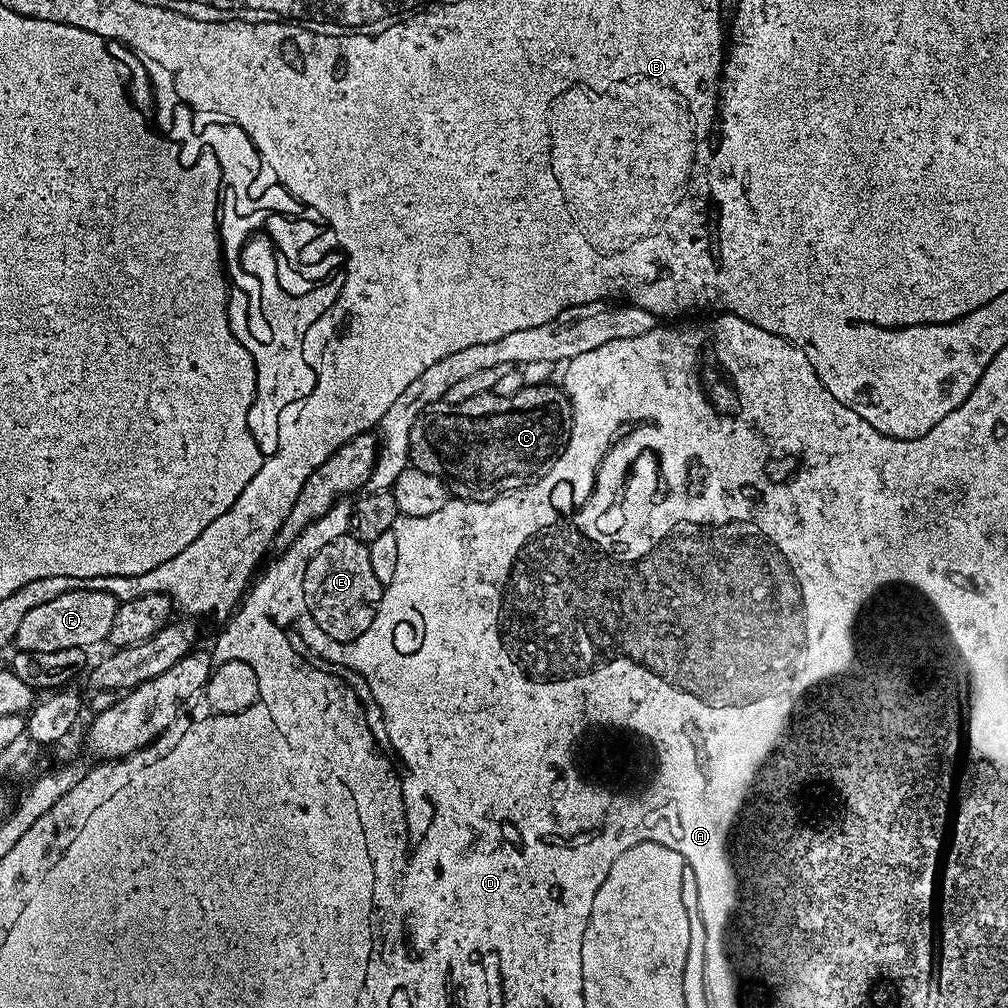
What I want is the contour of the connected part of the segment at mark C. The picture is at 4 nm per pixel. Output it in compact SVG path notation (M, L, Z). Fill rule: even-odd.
M529 383L509 396L489 390L479 392L477 396L467 396L457 404L431 404L410 430L408 458L411 467L445 481L455 499L486 502L505 492L517 492L520 488L537 484L543 478L546 466L551 465L567 444L571 428L572 404L563 387Z

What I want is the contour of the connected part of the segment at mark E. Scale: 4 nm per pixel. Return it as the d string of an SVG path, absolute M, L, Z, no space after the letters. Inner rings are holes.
M351 534L334 538L334 542L329 542L322 550L318 550L318 554L314 554L314 558L310 558L310 562L302 569L302 587L306 610L311 614L312 620L318 622L329 639L340 646L359 641L360 636L366 634L370 622L374 622L385 589L385 585L380 584L374 574L368 544Z

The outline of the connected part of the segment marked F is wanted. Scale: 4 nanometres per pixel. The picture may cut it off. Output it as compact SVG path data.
M74 589L68 593L63 593L56 598L51 598L50 602L43 602L42 606L36 606L27 612L27 614L22 618L22 622L18 625L18 634L14 641L15 647L22 652L45 652L46 650L70 650L71 648L82 648L88 650L91 649L91 644L101 643L103 645L110 634L110 626L114 626L117 607L118 601L116 596L109 592L103 592L102 590Z

